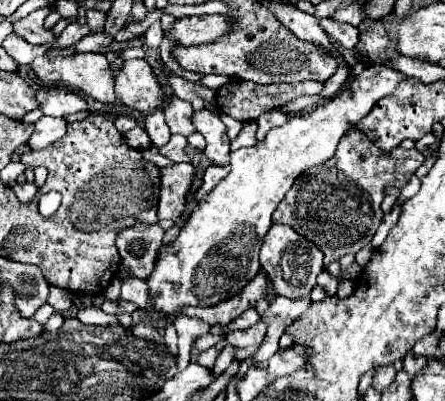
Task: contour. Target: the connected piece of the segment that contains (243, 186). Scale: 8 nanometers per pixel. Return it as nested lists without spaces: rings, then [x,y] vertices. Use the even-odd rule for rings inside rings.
[[[369,65],[361,75],[347,81],[345,91],[335,95],[327,105],[295,115],[283,127],[271,129],[265,141],[259,141],[253,147],[233,151],[231,173],[197,203],[193,213],[185,219],[177,239],[161,247],[157,265],[153,267],[149,281],[145,281],[151,309],[163,309],[163,317],[169,317],[185,305],[211,307],[237,295],[261,269],[259,247],[273,223],[271,215],[275,207],[291,189],[293,181],[305,169],[331,159],[347,129],[365,117],[381,97],[393,93],[401,79],[405,79],[405,75],[387,65]]]

